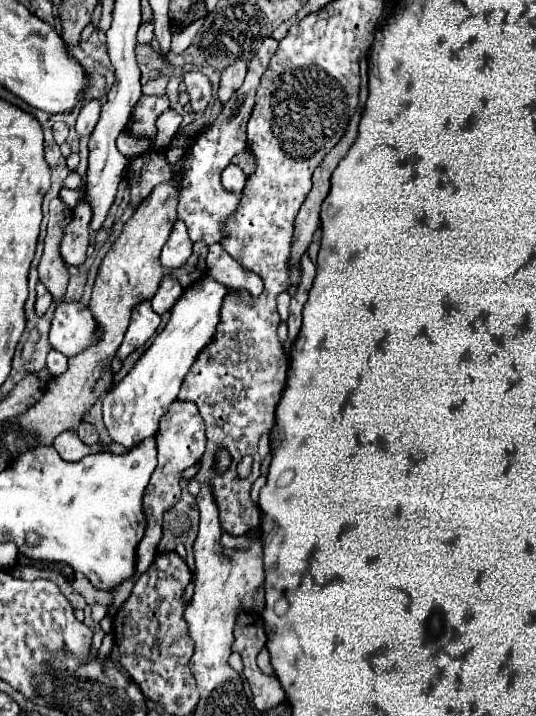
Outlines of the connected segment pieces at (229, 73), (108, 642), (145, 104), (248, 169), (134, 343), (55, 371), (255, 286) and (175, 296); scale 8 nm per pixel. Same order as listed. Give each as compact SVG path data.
M237 60L235 64L229 64L223 72L221 72L221 84L219 84L219 100L225 104L233 94L235 90L243 84L243 78L245 78L245 72L247 72L247 66L243 60Z
M112 633L106 634L97 652L97 658L99 658L99 661L101 662L103 662L103 660L105 660L105 658L107 658L107 656L110 655L113 646L115 644L115 637L109 635L113 635L113 634Z
M143 96L135 106L133 118L127 124L127 132L131 132L137 138L155 138L155 120L167 108L167 96Z
M245 148L243 152L239 152L239 154L233 158L233 164L239 164L239 168L243 168L243 174L245 174L245 176L251 176L256 169L256 161L249 148Z
M143 300L141 304L137 304L137 308L131 314L131 322L129 328L125 332L125 340L117 350L119 358L127 358L135 348L143 346L159 328L161 318L151 310L149 300Z
M49 350L47 354L47 368L51 372L51 376L59 376L67 370L67 356L63 356L57 350Z
M211 244L207 254L207 270L209 276L217 282L225 284L231 290L247 290L249 294L261 294L263 292L263 280L245 270L237 260L233 260L221 244Z
M167 274L163 280L161 280L161 286L157 290L157 294L153 296L151 304L153 304L153 310L157 314L163 314L167 310L171 310L175 306L175 302L179 300L179 296L183 294L183 288L179 284L179 280L171 274Z

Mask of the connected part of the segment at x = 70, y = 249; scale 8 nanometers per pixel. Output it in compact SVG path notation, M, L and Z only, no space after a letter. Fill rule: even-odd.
M79 204L73 212L71 224L67 224L63 240L59 244L59 254L63 256L65 264L81 266L85 262L87 246L89 246L89 220L91 210L87 204Z

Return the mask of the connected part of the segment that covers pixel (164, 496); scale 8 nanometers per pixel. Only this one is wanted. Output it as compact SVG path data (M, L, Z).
M175 400L163 414L155 438L157 438L157 448L159 448L159 466L155 468L151 482L143 496L143 510L147 516L147 532L137 546L137 572L131 580L123 582L115 592L111 592L115 602L109 610L109 616L113 616L119 610L119 606L129 598L137 576L141 576L153 564L153 560L157 556L157 544L161 542L161 536L163 536L163 514L167 510L171 510L179 502L179 496L181 496L181 472L185 468L197 464L205 452L205 422L203 422L201 414L197 412L197 406L193 402Z

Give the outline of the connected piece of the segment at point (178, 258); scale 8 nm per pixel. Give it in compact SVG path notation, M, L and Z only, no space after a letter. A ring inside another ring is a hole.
M177 220L167 244L163 246L161 264L165 268L183 266L185 260L191 256L191 248L193 248L193 242L191 242L191 238L187 234L187 224L183 224L183 220Z

